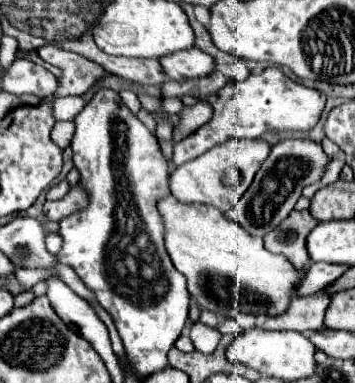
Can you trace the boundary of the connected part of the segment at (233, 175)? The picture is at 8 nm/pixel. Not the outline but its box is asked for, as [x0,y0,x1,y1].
[169,141,271,213]

